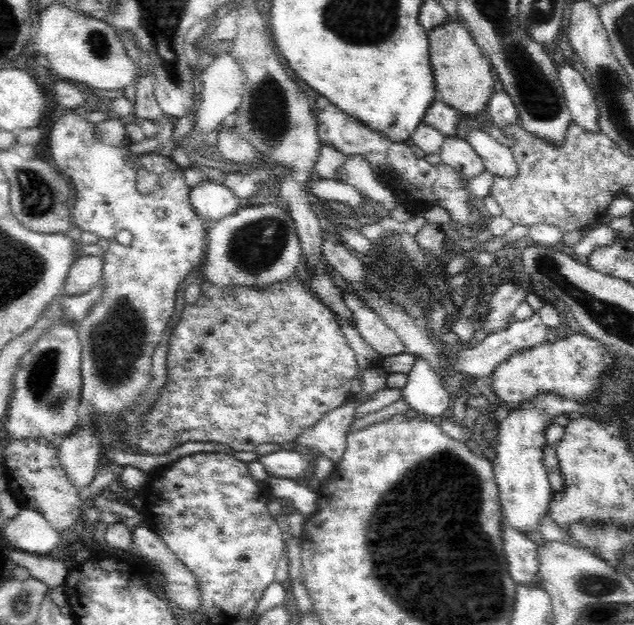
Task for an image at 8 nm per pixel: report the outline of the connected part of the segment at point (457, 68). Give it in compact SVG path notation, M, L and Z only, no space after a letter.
M460 21L443 22L429 33L430 63L436 84L436 100L444 102L460 114L479 116L488 106L494 87L492 64L483 55L465 24Z

